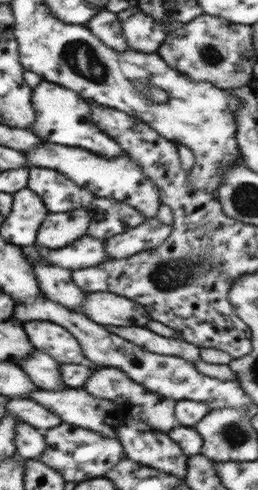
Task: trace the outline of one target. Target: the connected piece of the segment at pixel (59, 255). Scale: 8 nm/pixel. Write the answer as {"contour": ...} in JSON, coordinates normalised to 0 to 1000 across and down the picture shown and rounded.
{"contour":[[[353,482],[310,484],[275,500],[236,508],[190,508],[136,496],[97,504],[89,518],[105,520],[112,537],[174,531],[174,535],[213,537],[213,541],[275,553],[314,545],[360,545],[415,533],[399,490]]]}

